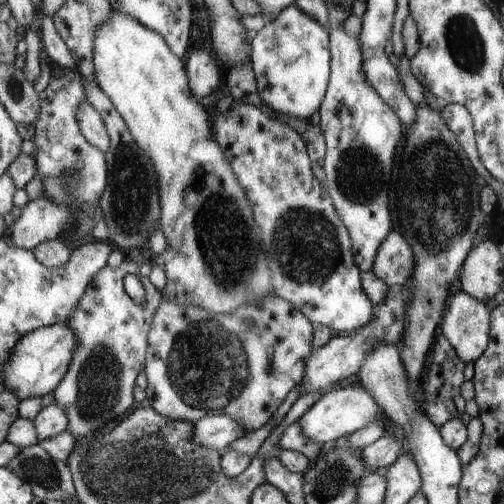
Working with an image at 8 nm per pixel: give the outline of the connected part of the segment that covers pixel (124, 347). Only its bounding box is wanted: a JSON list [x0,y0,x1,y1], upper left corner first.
[54,257,160,440]

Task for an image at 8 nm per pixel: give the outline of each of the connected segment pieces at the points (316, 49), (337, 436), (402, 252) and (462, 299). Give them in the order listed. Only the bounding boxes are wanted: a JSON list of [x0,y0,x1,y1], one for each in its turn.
[[249,5,331,119],[297,384,384,447],[371,231,415,288],[442,292,491,363]]

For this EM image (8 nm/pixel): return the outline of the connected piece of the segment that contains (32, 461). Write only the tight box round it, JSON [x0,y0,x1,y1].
[7,443,76,501]

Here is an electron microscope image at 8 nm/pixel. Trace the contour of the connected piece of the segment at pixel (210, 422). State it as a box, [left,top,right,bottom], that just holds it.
[192,413,249,451]

